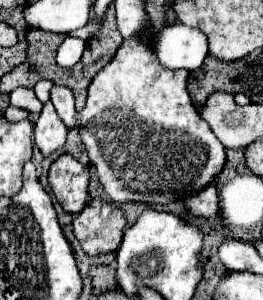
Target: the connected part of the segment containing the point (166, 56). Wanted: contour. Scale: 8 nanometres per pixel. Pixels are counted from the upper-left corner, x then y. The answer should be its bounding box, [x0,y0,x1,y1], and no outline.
[151,21,209,69]

